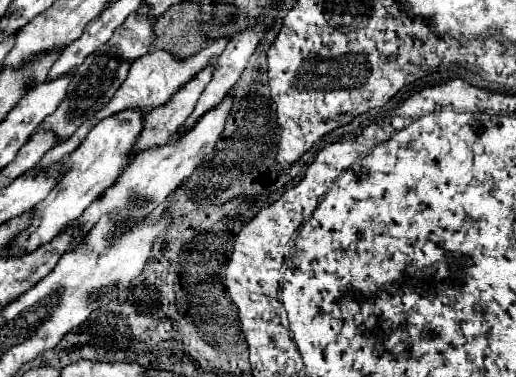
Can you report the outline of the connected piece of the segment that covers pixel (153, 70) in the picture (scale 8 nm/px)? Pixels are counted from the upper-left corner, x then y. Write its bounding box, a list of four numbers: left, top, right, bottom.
[38,39,228,165]

